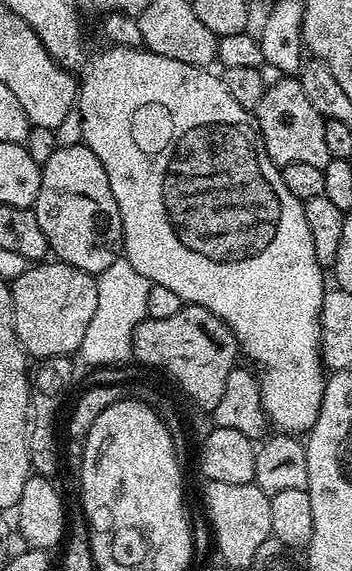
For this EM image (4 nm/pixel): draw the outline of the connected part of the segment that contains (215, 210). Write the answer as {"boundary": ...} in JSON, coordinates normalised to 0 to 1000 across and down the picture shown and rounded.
{"boundary":[[[344,79],[295,82],[287,93],[256,95],[241,103],[227,128],[222,126],[222,189],[239,231],[236,252],[250,254],[256,264],[267,264],[267,271],[278,271],[301,299],[301,313],[313,313],[313,335],[335,356],[352,399],[347,443],[375,462],[381,475],[401,478],[435,499],[460,497],[477,503],[511,518],[523,531],[585,538],[585,545],[645,566],[659,574],[679,609],[705,616],[710,630],[739,637],[739,697],[764,739],[787,753],[810,758],[864,762],[903,734],[926,665],[926,646],[915,637],[909,616],[909,539],[926,511],[923,473],[903,461],[903,454],[892,454],[892,426],[881,420],[881,398],[869,398],[864,361],[835,342],[824,342],[813,320],[801,320],[798,291],[781,289],[767,278],[719,200],[665,180],[634,140],[616,130],[611,135],[591,126],[602,124],[540,110],[506,110],[506,103],[472,103],[472,96]]]}

